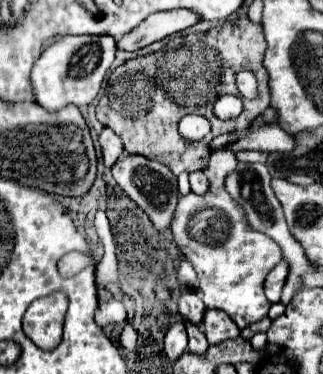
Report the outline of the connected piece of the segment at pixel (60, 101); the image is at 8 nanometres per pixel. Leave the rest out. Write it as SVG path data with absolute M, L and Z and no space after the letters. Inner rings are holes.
M66 35L52 43L32 67L30 83L40 107L58 111L66 105L86 107L98 95L106 69L116 57L116 41L108 35Z

